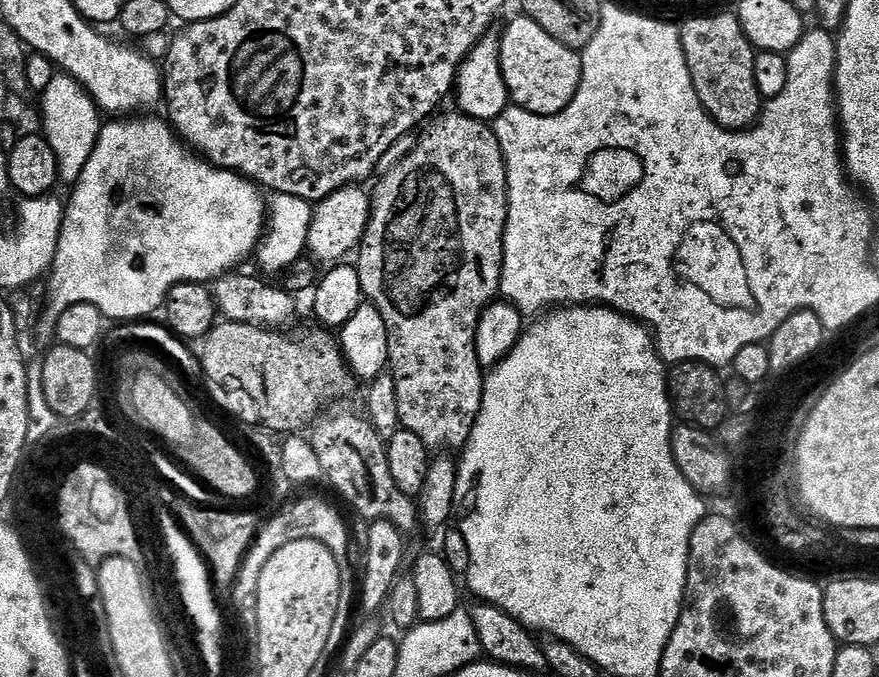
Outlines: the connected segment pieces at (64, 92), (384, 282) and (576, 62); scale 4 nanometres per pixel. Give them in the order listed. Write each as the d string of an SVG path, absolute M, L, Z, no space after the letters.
M58 74L53 78L50 86L46 86L42 93L42 100L42 135L54 150L60 175L59 183L75 186L82 178L82 170L86 170L86 162L90 162L90 154L94 154L94 146L98 142L102 127L102 113L92 101L92 95L67 74Z
M453 110L449 116L439 116L427 121L426 127L419 133L420 141L381 178L376 193L374 191L371 193L372 216L368 219L364 239L361 240L358 249L360 261L355 261L354 267L356 273L360 275L360 285L367 303L373 304L386 322L388 368L394 378L394 390L398 396L400 427L418 434L425 446L433 453L444 454L452 450L448 448L460 450L467 444L482 406L486 372L478 362L476 331L478 318L487 310L489 304L497 299L500 291L504 261L504 231L508 217L508 167L504 161L502 146L496 137L495 127L489 126L485 121L475 120L472 116L465 116L456 110Z
M520 14L504 28L504 36L499 37L500 65L504 81L508 87L508 95L515 107L539 116L553 116L566 106L578 94L578 86L582 78L580 65L581 53L574 48L562 46L558 38L550 38L538 22Z

